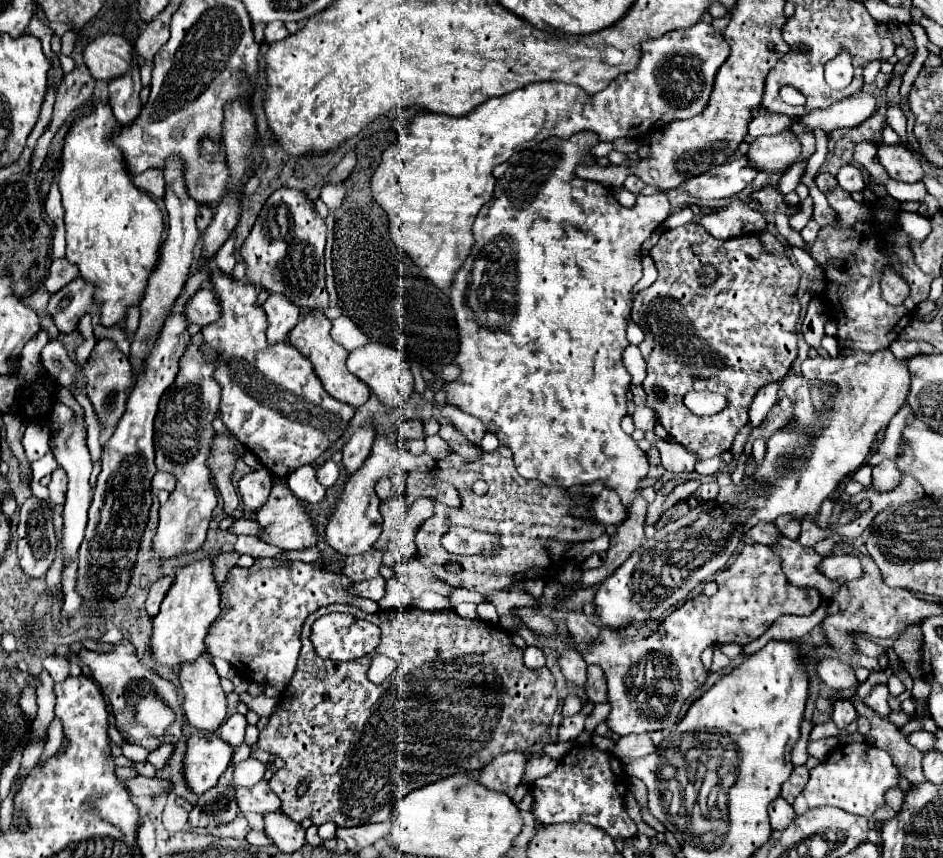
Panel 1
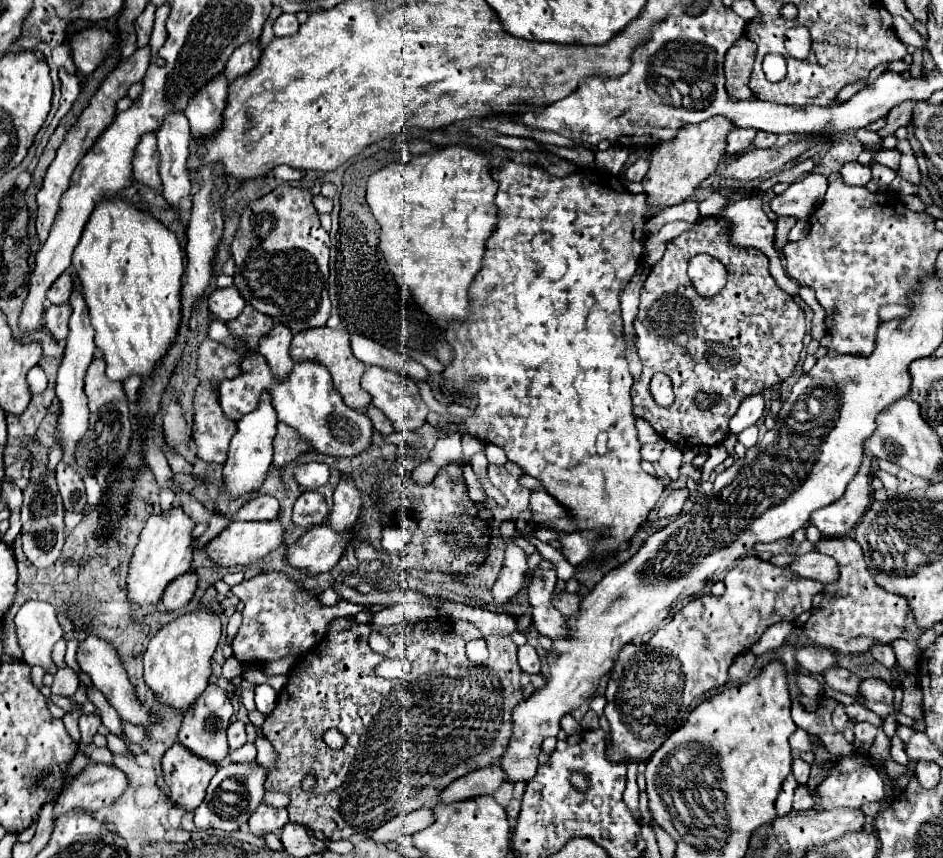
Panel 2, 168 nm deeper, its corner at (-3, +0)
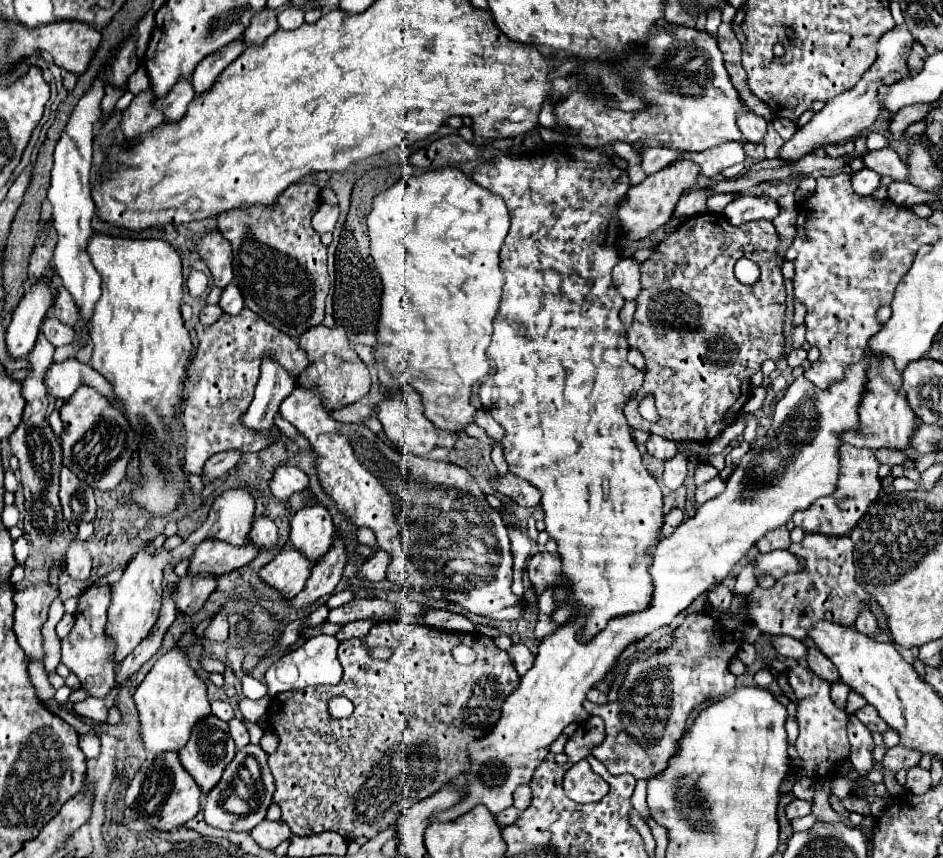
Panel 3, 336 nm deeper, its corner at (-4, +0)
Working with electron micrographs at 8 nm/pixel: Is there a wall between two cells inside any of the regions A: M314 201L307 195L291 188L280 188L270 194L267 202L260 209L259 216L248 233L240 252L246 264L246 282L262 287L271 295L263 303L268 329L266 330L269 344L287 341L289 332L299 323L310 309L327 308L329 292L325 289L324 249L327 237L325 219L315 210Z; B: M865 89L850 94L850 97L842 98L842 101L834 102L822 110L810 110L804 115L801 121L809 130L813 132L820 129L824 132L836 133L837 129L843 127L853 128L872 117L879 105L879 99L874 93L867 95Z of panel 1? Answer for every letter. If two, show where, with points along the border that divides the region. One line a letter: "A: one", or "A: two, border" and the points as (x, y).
A: two, border (271, 294), (277, 292), (285, 294), (300, 308), (302, 315)
B: one

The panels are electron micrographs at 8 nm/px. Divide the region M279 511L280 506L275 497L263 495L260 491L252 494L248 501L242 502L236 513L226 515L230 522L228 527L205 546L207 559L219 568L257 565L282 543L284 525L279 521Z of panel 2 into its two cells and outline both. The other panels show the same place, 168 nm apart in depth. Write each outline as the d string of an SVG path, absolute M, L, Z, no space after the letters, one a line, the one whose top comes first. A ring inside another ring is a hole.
M257 492L248 501L242 502L241 508L233 515L228 514L229 522L268 521L279 516L280 506L275 497Z
M279 518L268 521L235 521L228 524L221 533L205 546L207 559L219 568L235 565L257 565L264 556L279 548L283 540L284 525Z

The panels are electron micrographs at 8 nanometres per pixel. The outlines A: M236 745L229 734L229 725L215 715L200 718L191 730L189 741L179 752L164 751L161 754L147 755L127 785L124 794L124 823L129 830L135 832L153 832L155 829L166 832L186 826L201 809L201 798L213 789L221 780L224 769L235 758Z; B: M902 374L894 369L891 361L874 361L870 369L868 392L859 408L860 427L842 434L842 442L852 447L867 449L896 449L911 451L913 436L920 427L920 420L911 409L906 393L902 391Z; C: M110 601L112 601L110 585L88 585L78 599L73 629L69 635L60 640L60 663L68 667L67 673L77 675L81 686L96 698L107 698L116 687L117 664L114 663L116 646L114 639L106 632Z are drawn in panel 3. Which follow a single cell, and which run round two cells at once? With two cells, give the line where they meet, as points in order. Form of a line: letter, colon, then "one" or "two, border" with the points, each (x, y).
A: two, border (178, 752), (178, 759), (181, 764), (204, 793)
B: one
C: one

